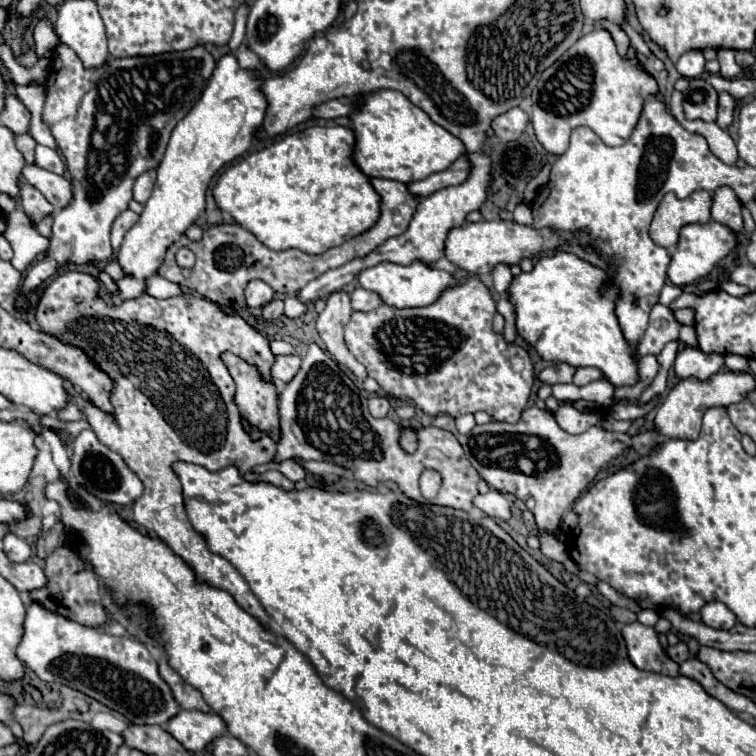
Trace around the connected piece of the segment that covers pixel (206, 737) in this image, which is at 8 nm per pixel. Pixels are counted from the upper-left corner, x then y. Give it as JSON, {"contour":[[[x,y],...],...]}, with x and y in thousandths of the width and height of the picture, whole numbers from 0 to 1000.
{"contour":[[[238,939],[228,955],[222,955],[222,968],[251,995],[270,992],[278,981],[302,968],[299,955],[286,942],[265,939]]]}

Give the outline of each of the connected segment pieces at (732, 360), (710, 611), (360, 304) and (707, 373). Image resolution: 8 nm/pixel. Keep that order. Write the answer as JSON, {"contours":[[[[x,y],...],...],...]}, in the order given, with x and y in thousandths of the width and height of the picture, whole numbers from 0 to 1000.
{"contours":[[[[960,468],[960,487],[968,492],[987,492],[989,489],[989,474]]],[[[937,796],[929,802],[926,807],[926,820],[934,828],[942,831],[968,831],[974,823],[974,815],[968,812],[968,807],[963,807],[963,802],[958,802],[955,796]]],[[[471,381],[466,389],[466,407],[468,410],[479,410],[479,413],[487,413],[487,410],[495,410],[505,402],[503,392],[497,386],[489,386],[489,384],[481,384],[481,381]]],[[[905,460],[892,479],[897,500],[923,500],[929,505],[952,492],[955,484],[958,484],[955,468],[934,468],[921,460]]]]}

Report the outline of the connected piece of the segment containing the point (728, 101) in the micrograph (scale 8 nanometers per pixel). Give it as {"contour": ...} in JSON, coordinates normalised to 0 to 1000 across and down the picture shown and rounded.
{"contour":[[[952,122],[952,138],[950,138],[950,159],[947,164],[955,172],[963,172],[971,159],[971,132],[963,122]]]}

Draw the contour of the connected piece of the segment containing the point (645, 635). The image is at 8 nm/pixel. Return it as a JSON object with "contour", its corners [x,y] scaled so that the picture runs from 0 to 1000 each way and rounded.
{"contour":[[[836,823],[823,831],[823,841],[831,857],[831,868],[841,884],[860,889],[876,886],[878,860],[873,854],[870,836],[865,831],[852,828],[847,823]]]}

